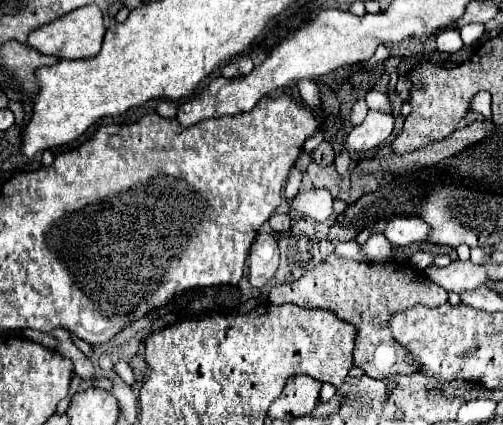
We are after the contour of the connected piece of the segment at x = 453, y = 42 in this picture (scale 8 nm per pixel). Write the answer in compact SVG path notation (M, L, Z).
M446 28L446 30L438 32L436 44L438 44L438 50L440 50L440 52L448 52L448 54L458 52L458 50L464 46L458 28Z

